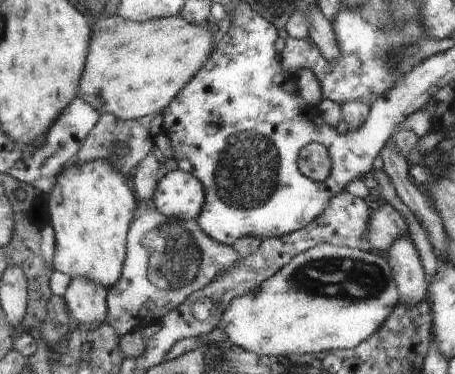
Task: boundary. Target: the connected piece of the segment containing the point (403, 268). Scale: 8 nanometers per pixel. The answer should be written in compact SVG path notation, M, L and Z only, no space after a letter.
M410 237L395 239L385 253L392 273L395 276L401 305L417 305L428 298L429 284L425 280L419 253Z

